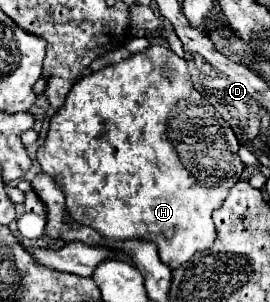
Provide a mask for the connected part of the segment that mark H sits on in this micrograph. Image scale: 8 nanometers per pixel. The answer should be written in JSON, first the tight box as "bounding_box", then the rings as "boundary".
{"bounding_box":[36,42,242,270],"boundary":[[[152,42],[144,52],[132,54],[130,58],[126,58],[118,64],[108,64],[106,68],[102,68],[98,72],[88,72],[72,86],[72,92],[68,92],[68,96],[64,100],[64,108],[58,108],[56,114],[50,118],[50,128],[48,128],[44,146],[38,148],[36,160],[42,166],[42,170],[46,174],[50,174],[56,180],[58,188],[64,192],[68,214],[78,224],[90,226],[90,228],[98,230],[104,238],[112,238],[112,240],[152,240],[158,246],[160,260],[174,270],[174,268],[182,266],[184,262],[188,262],[196,252],[212,246],[212,242],[216,238],[212,210],[216,210],[224,202],[224,198],[228,196],[228,190],[242,178],[242,160],[238,156],[238,148],[240,148],[240,144],[238,144],[232,128],[228,126],[228,122],[212,108],[212,104],[208,104],[204,100],[204,96],[200,92],[196,92],[192,88],[192,78],[190,78],[186,62],[182,58],[178,58],[168,46]]]}

